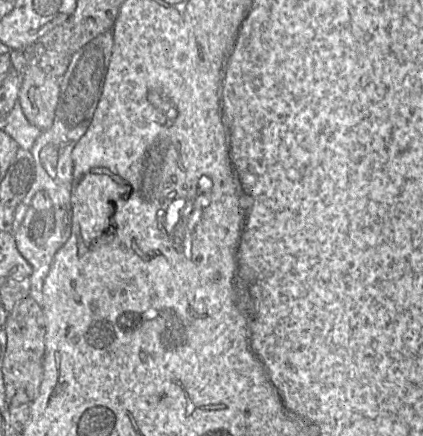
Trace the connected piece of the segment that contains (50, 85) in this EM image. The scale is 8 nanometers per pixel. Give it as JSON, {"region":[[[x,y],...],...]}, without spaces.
{"region":[[[29,64],[21,76],[18,103],[25,117],[41,131],[49,129],[59,100],[58,80],[46,75],[36,64]]]}

